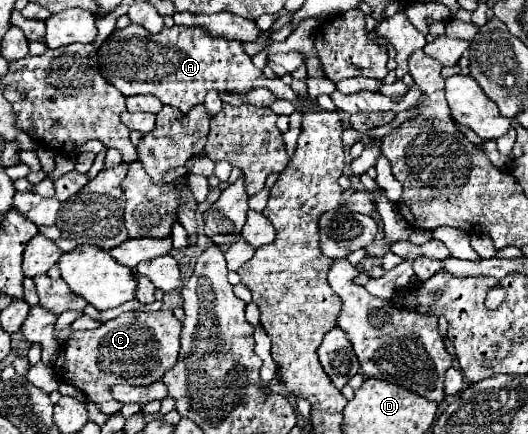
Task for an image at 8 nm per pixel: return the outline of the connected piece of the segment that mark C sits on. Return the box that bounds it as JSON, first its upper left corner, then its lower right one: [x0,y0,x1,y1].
[53,312,181,414]

